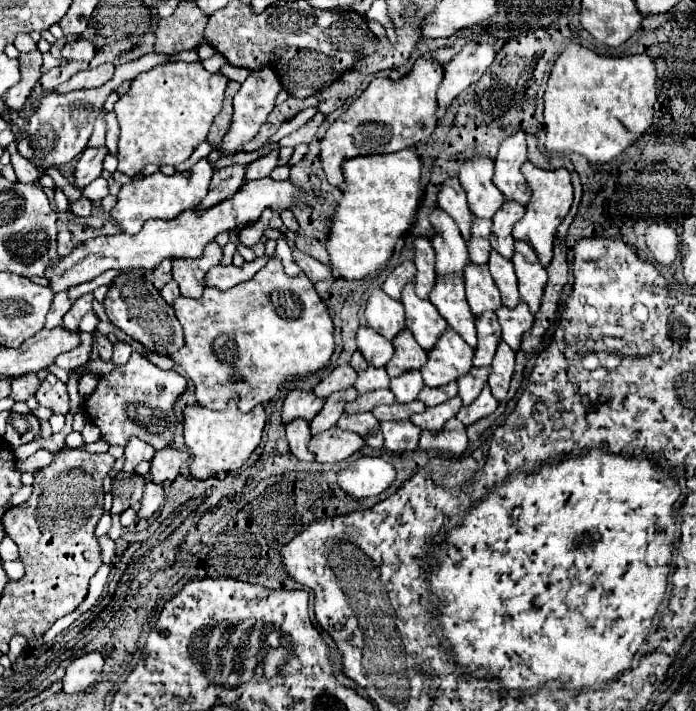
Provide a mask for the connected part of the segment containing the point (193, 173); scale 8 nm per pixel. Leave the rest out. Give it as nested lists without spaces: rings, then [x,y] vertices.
[[[200,158],[190,170],[178,172],[172,176],[166,176],[162,172],[156,172],[152,176],[146,176],[140,182],[130,182],[126,184],[126,232],[128,234],[138,234],[142,224],[150,218],[160,218],[160,220],[172,220],[186,208],[198,206],[206,192],[208,184],[212,178],[212,164],[208,158]]]

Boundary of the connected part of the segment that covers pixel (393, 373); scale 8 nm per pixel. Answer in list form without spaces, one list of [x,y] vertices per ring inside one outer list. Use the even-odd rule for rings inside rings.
[[[408,328],[402,330],[398,340],[394,340],[392,344],[394,344],[394,356],[386,364],[386,372],[390,378],[402,376],[404,372],[410,372],[410,370],[420,370],[422,364],[426,364],[426,360],[428,360],[426,350],[422,350],[416,344],[416,340]]]

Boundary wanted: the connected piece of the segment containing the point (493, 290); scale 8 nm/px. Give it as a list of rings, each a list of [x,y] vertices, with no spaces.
[[[468,264],[464,272],[464,284],[466,298],[474,316],[480,316],[482,312],[496,312],[502,306],[498,286],[494,284],[494,278],[486,266]]]

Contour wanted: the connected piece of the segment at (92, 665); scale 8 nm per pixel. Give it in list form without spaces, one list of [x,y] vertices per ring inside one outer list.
[[[88,652],[72,660],[70,666],[66,668],[66,676],[62,678],[62,684],[64,684],[62,690],[68,694],[86,690],[96,682],[102,668],[104,668],[104,656],[100,652]]]

